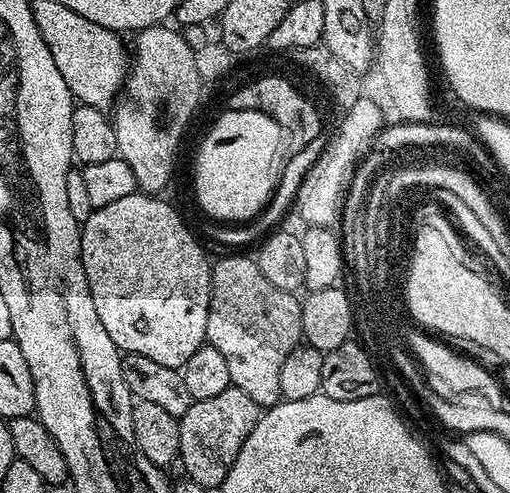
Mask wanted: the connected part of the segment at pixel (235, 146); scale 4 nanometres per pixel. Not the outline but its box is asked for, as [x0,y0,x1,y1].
[194,109,284,224]

